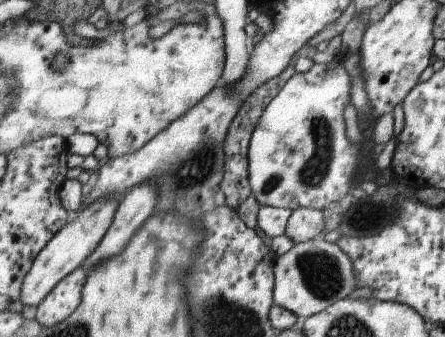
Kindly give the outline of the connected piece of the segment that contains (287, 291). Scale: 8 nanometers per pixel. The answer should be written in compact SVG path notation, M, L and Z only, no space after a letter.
M313 239L295 244L285 255L275 258L274 303L292 311L301 320L346 298L357 287L353 264L336 243Z

